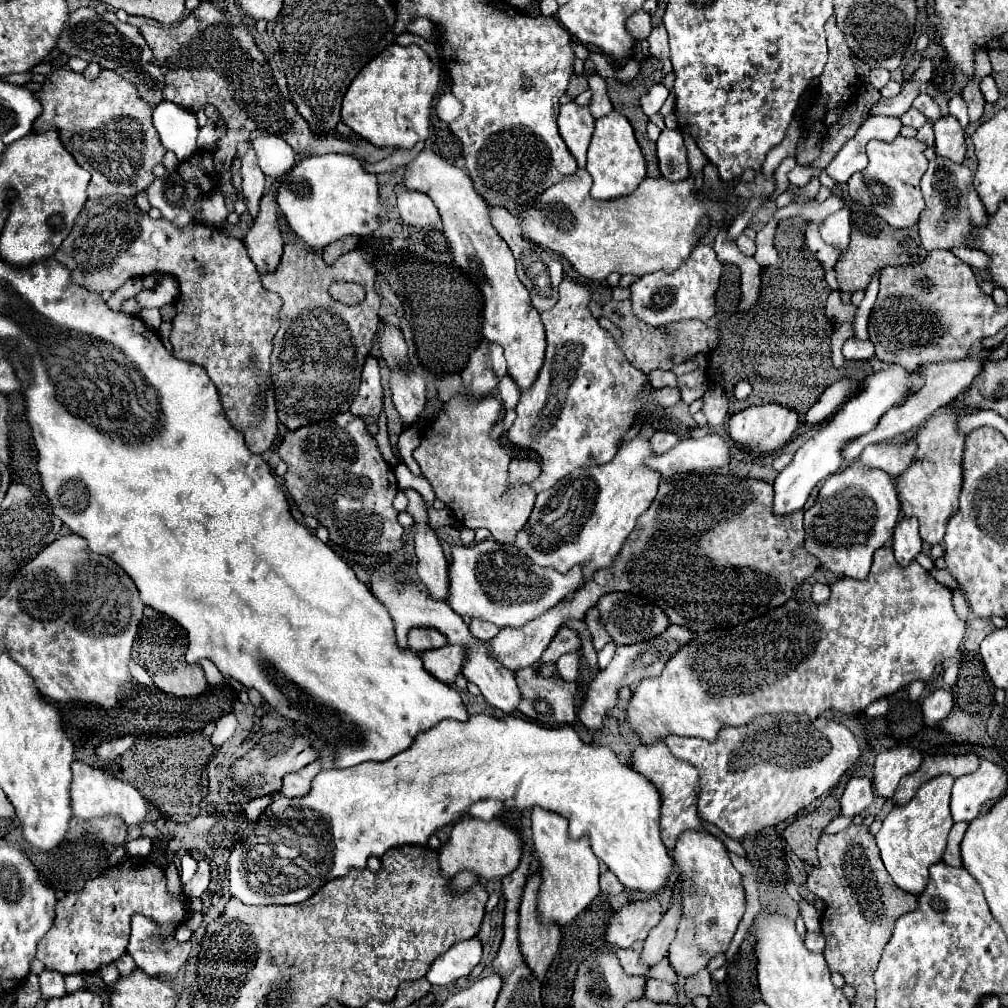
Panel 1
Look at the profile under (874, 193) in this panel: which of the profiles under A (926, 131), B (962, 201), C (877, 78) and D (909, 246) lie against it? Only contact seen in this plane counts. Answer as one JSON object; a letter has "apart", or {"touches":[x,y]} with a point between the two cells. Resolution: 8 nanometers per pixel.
{"A":{"touches":[920,141]},"B":{"touches":[921,192]},"C":"apart","D":{"touches":[885,219]}}

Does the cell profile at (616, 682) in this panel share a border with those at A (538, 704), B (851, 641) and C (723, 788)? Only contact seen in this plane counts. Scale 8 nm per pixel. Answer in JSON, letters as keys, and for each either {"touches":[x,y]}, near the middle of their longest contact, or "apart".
{"A":{"touches":[576,707]},"B":{"touches":[666,662]},"C":"apart"}

